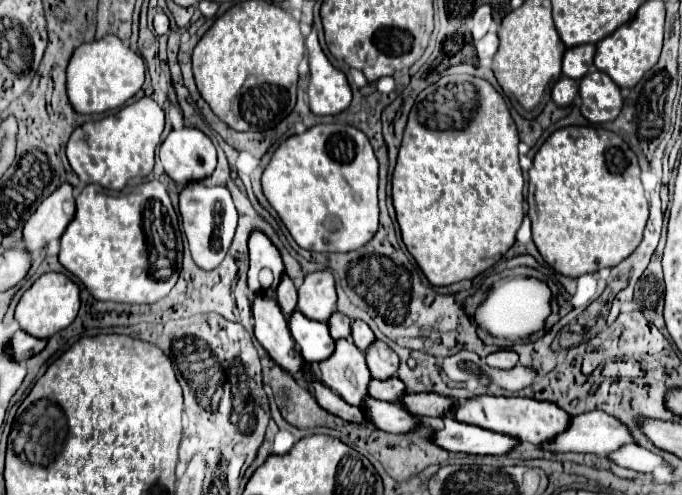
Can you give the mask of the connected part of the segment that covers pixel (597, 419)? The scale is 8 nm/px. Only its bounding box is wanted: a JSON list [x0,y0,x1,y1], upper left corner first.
[543,412,637,454]

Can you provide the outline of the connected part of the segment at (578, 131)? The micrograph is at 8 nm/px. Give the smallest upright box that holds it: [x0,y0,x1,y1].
[529,126,649,278]

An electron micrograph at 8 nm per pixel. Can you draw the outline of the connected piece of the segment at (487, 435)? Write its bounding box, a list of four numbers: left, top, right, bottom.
[433,416,519,454]

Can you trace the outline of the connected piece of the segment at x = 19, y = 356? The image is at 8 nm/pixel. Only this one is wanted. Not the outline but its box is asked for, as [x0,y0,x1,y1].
[7,330,47,362]

